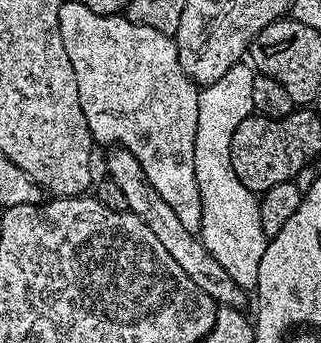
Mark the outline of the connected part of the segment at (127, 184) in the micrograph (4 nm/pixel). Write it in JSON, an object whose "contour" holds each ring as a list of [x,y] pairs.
{"contour":[[[117,150],[114,152],[117,153],[109,160],[109,172],[113,175],[114,186],[121,191],[121,196],[125,199],[124,207],[147,225],[148,229],[159,239],[159,242],[166,247],[167,252],[175,258],[175,262],[218,305],[222,307],[233,306],[235,308],[245,305],[248,296],[246,289],[241,288],[234,282],[230,274],[206,250],[200,237],[196,233],[187,230],[179,216],[175,214],[175,210],[167,202],[164,202],[163,198],[159,197],[158,192],[151,186],[151,182],[147,182],[147,178],[143,176],[143,166],[139,166],[137,159],[127,151]]]}

